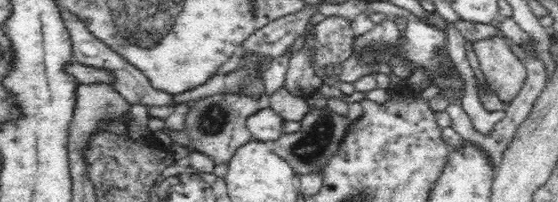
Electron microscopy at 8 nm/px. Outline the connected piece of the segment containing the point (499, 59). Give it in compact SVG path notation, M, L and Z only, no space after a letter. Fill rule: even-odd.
M498 33L473 43L481 70L508 103L520 93L527 77L526 66L512 53L504 35Z

